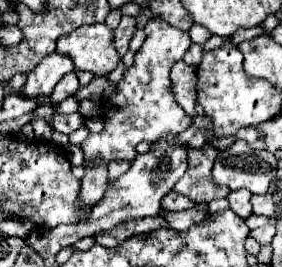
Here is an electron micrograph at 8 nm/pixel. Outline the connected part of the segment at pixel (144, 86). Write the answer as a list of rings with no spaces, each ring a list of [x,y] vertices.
[[[154,17],[146,23],[144,27],[146,33],[146,41],[144,45],[136,51],[136,59],[134,65],[126,69],[124,79],[116,85],[116,91],[108,97],[108,101],[102,105],[102,117],[104,117],[104,129],[100,133],[90,133],[86,137],[86,141],[82,143],[82,151],[84,151],[84,165],[92,165],[98,159],[104,159],[106,163],[110,161],[132,161],[136,157],[136,145],[140,141],[150,141],[154,143],[156,139],[160,139],[162,135],[176,135],[182,133],[184,129],[190,127],[192,117],[188,117],[182,107],[176,103],[174,99],[174,91],[172,91],[172,81],[170,81],[170,69],[176,61],[180,61],[184,57],[184,53],[188,51],[188,47],[192,45],[188,31],[182,31],[178,27],[168,25],[164,19]]]

